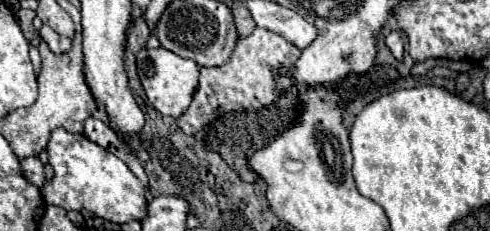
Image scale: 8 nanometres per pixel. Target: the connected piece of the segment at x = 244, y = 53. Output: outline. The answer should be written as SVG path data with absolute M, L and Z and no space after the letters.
M256 27L252 35L240 37L232 57L222 67L202 69L200 71L200 85L192 99L192 105L176 119L176 125L186 133L194 135L202 127L214 123L218 117L230 113L230 111L246 111L246 109L262 109L280 99L280 91L274 83L272 69L276 65L292 65L301 55L301 51L290 45L280 35Z

